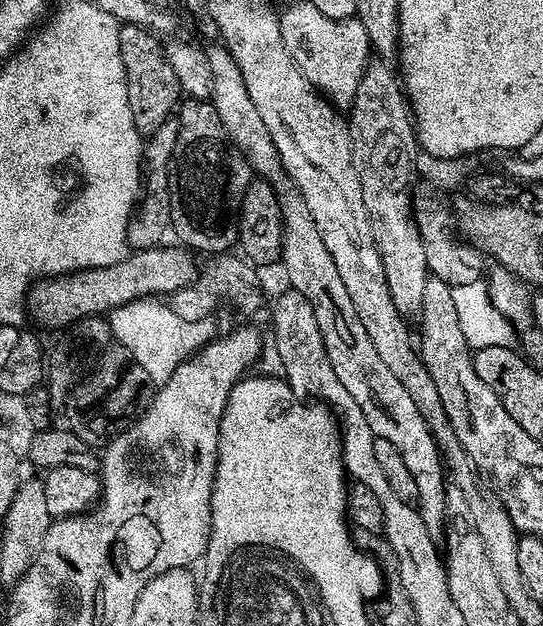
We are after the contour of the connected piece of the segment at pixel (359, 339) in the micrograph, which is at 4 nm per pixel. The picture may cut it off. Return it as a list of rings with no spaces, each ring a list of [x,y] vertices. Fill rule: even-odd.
[[[217,42],[208,45],[205,53],[207,62],[211,62],[213,79],[208,99],[215,106],[215,114],[219,114],[219,122],[223,122],[223,130],[227,130],[233,145],[249,159],[249,167],[260,179],[266,180],[277,195],[283,229],[280,263],[285,264],[288,283],[299,294],[303,294],[307,302],[311,302],[315,322],[319,322],[319,334],[323,334],[327,358],[331,358],[331,370],[335,370],[335,378],[343,382],[347,394],[351,394],[359,410],[363,410],[374,436],[387,438],[387,442],[391,442],[391,446],[403,454],[403,463],[407,465],[407,470],[411,470],[415,486],[419,486],[415,501],[417,513],[423,518],[423,526],[427,526],[427,534],[431,534],[433,541],[440,541],[445,535],[447,466],[437,439],[423,414],[419,414],[419,406],[415,406],[403,382],[399,382],[399,378],[395,378],[395,374],[391,374],[391,369],[383,363],[383,358],[379,358],[363,322],[359,322],[359,314],[355,314],[355,306],[343,287],[343,278],[339,278],[339,270],[335,270],[331,254],[327,254],[327,246],[323,246],[323,234],[319,234],[319,226],[315,226],[315,218],[311,210],[307,210],[303,194],[287,174],[281,155],[275,150],[271,130],[263,126],[263,118],[259,110],[255,110],[251,94],[247,94],[247,86],[243,82],[243,74],[239,74],[235,58],[231,58],[228,50]]]

